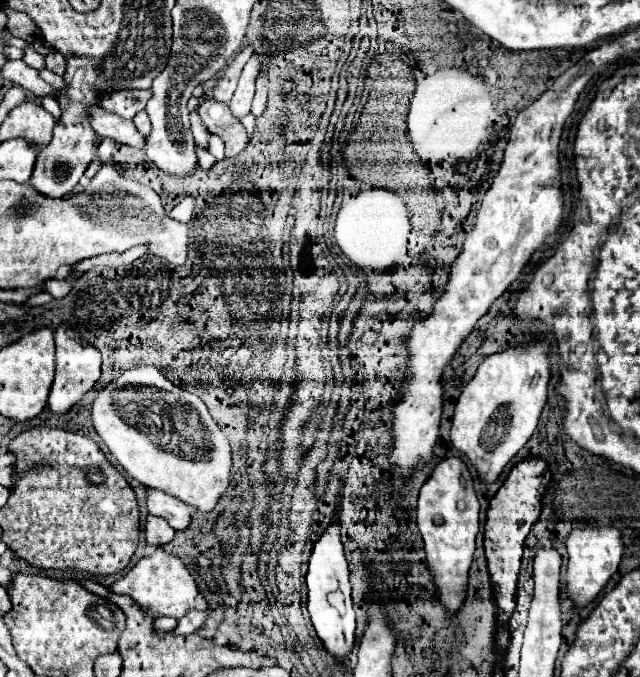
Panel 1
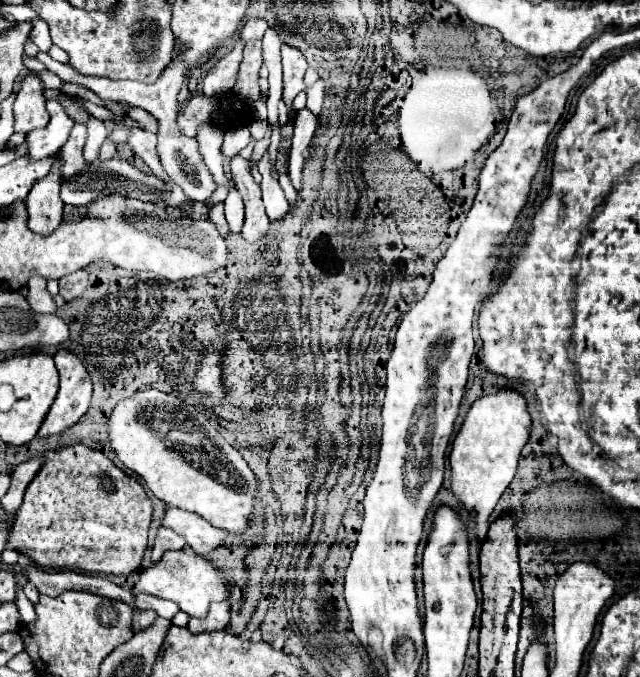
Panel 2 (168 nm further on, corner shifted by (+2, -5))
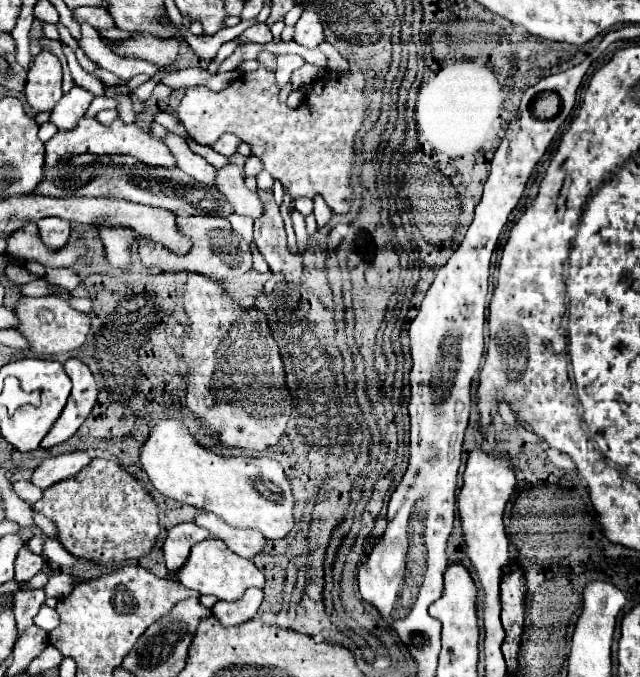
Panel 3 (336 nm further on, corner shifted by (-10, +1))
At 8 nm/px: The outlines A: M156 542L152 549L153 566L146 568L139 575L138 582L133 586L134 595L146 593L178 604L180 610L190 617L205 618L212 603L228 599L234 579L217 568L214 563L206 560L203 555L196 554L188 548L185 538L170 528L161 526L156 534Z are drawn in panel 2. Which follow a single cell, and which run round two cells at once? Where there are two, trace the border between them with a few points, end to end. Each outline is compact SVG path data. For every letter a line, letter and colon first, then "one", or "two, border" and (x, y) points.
A: two, border (187, 548), (168, 550), (154, 563)

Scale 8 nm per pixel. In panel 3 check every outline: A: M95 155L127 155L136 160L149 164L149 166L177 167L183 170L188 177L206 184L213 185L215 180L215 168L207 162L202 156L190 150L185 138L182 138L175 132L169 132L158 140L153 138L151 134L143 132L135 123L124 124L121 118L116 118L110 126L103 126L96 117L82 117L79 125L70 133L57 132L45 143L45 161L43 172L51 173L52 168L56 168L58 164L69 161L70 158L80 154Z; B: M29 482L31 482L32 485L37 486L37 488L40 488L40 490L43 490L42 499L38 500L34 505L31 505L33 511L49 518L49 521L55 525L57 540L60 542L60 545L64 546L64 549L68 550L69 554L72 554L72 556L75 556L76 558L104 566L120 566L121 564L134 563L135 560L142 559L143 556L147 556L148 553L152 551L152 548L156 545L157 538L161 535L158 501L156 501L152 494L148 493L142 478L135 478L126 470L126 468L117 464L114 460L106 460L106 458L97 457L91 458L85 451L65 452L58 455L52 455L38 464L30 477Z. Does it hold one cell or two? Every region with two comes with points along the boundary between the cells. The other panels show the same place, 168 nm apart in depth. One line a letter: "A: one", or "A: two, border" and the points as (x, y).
A: two, border (161, 140), (169, 150), (175, 166)
B: two, border (92, 458), (76, 473), (51, 483), (43, 491)

